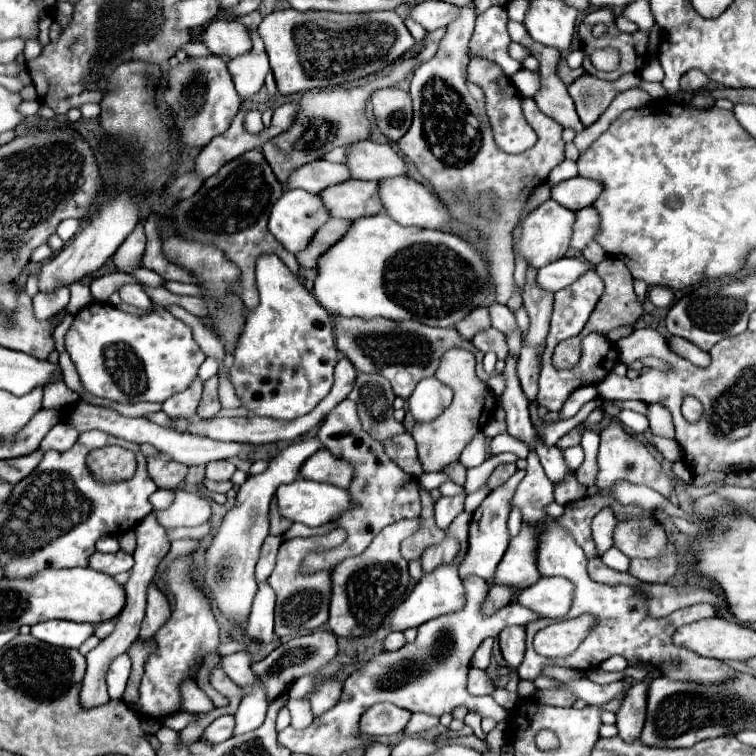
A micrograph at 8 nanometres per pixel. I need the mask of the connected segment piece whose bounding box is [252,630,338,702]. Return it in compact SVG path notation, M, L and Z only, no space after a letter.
M318 630L318 632L312 632L312 634L306 634L306 636L298 636L298 638L292 638L290 642L284 642L280 644L276 650L272 650L262 662L256 662L252 664L252 670L254 674L258 676L258 680L262 680L262 686L266 690L266 698L268 702L276 700L278 696L282 694L288 694L290 686L306 676L306 674L314 674L318 672L320 668L324 668L328 662L334 660L334 656L338 654L338 644L336 644L336 636L332 632L326 632L326 630Z

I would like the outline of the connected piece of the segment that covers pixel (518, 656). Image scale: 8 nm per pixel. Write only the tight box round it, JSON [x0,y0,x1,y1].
[500,626,526,668]

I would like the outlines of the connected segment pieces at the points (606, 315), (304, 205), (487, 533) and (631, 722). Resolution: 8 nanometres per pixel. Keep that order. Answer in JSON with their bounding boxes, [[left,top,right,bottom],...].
[[582,258,644,336],[268,188,330,254],[460,470,524,582],[616,682,648,742]]

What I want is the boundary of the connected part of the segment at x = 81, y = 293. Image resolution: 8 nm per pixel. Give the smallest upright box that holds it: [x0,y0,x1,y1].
[70,282,92,314]

